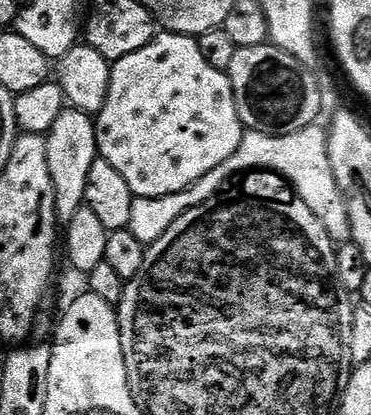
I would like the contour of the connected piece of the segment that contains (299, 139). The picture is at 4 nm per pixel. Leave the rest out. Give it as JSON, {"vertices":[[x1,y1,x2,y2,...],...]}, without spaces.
{"vertices":[[313,124,302,128,298,132,294,132,290,136,270,136,262,132,254,132,253,130,245,133,244,139,238,144,238,148,234,152,234,156,230,156,230,160,222,160,222,164,218,164,218,168,214,168,214,172,206,172,206,176,202,176,202,180,198,180,194,184,190,184,190,188,186,188,182,192,174,192,174,196,158,196,157,198,133,198,132,207,130,208,130,224,127,230,134,234,145,248,157,242,162,235,170,228,170,224,174,224,174,220,178,220,178,216,186,216,186,212,190,212,190,208,198,208,198,204,206,204,206,200,215,198,217,194,225,189,224,186,232,177,243,175,245,172,254,170,267,170,273,175,285,174,292,181,291,189,306,204,306,208,310,208,310,212,314,212,314,216,318,216,318,220,322,224,322,228,326,228,326,232,332,237,333,243,343,244,352,236,352,229,348,223,348,213,346,212,346,204,344,198,340,194,338,184,334,180,334,172,330,168,330,156,328,155,328,136,325,127,320,124]]}

